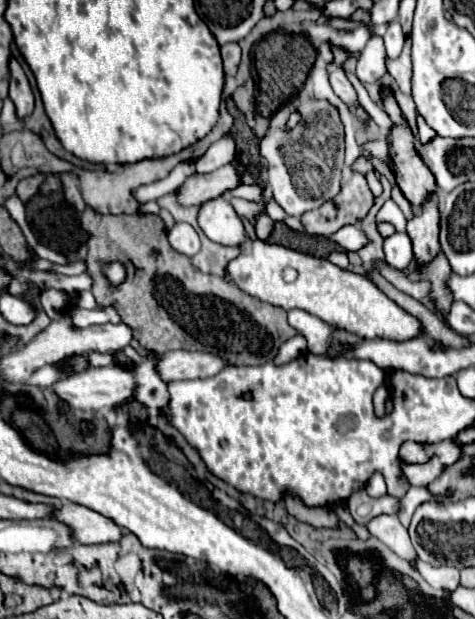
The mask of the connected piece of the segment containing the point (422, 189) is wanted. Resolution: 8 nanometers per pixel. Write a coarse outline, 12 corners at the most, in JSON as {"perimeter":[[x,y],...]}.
{"perimeter":[[381,89],[389,131],[389,169],[411,205],[435,193],[415,137],[393,91]]}

